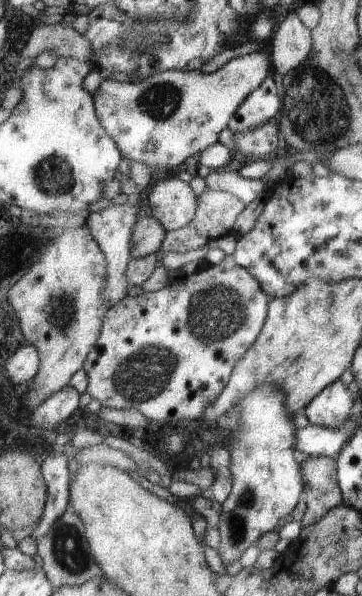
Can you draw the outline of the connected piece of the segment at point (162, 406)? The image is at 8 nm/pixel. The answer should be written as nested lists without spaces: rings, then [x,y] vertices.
[[[227,255],[217,265],[206,264],[203,269],[189,277],[169,280],[163,288],[156,292],[144,292],[138,296],[124,297],[121,303],[117,303],[117,305],[114,305],[107,311],[99,340],[97,340],[96,345],[92,348],[92,352],[89,353],[88,359],[85,360],[84,371],[87,373],[89,381],[87,392],[91,397],[97,399],[102,406],[119,410],[137,409],[137,411],[144,413],[145,417],[148,417],[150,421],[165,422],[171,427],[177,425],[179,421],[200,423],[201,417],[203,417],[207,408],[211,407],[221,393],[224,392],[224,389],[227,388],[235,365],[245,357],[245,354],[256,343],[261,330],[264,328],[268,317],[269,304],[273,301],[273,298],[268,293],[265,293],[265,290],[259,285],[257,278],[253,277],[253,274],[249,273],[248,269],[237,265],[234,255]]]

